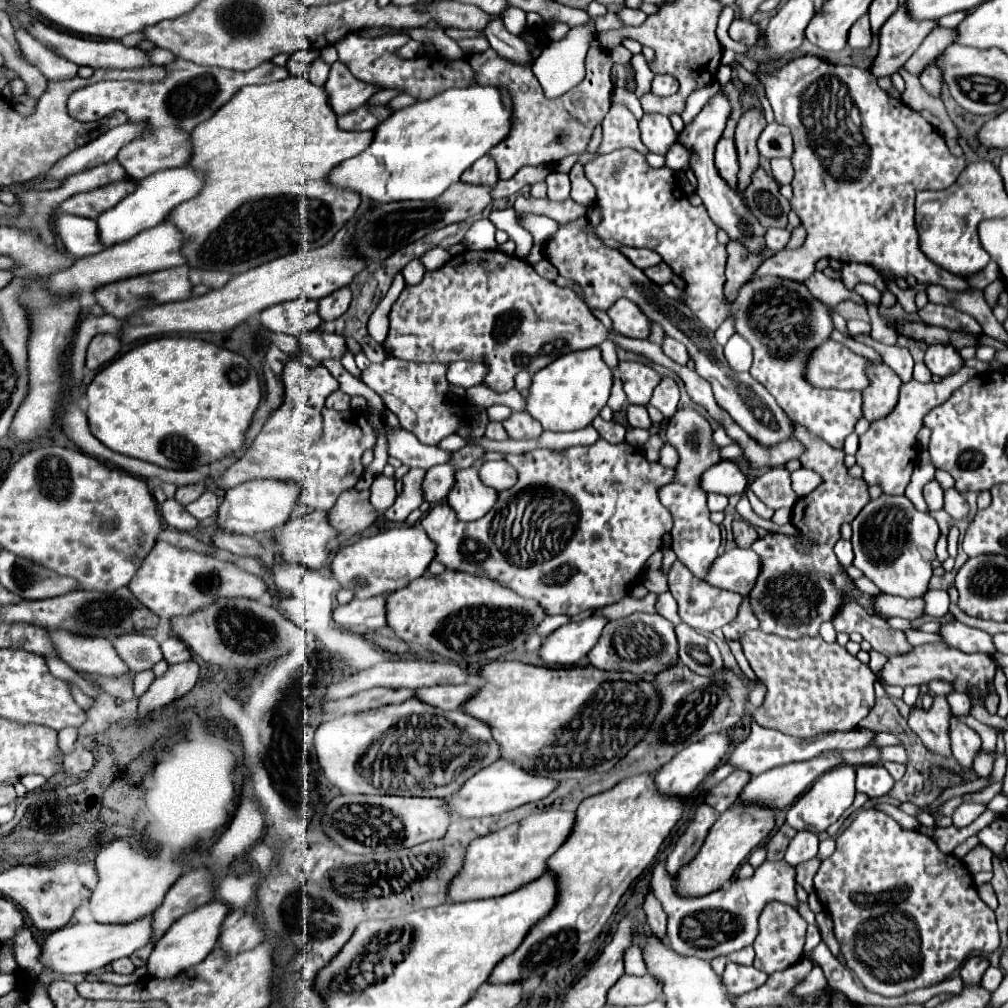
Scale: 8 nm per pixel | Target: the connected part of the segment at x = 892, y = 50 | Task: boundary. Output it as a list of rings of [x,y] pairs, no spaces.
[[[898,7],[898,11],[878,31],[880,47],[870,73],[876,77],[896,73],[934,27],[936,21],[914,21],[906,15],[904,7]]]

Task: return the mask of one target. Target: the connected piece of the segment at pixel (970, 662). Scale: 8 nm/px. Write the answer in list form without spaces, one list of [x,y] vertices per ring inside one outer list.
[[[920,645],[908,655],[890,657],[888,663],[876,673],[876,679],[880,683],[898,685],[898,687],[926,685],[932,679],[940,679],[944,683],[950,683],[954,693],[968,695],[970,701],[974,701],[978,697],[982,701],[982,705],[986,703],[986,697],[990,693],[988,683],[992,681],[992,677],[994,677],[994,663],[990,661],[990,657],[980,655],[980,653],[966,655],[966,653],[952,649],[952,647],[946,647],[946,645]]]

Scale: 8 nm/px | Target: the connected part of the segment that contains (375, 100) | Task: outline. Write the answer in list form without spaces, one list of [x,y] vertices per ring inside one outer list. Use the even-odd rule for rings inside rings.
[[[388,89],[388,91],[378,91],[366,105],[386,105],[390,99],[394,99],[398,95],[398,91],[392,91],[392,89]]]

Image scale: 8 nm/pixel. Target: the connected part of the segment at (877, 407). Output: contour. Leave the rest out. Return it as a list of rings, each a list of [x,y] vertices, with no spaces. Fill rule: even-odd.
[[[876,361],[868,369],[868,377],[870,377],[870,385],[862,391],[864,397],[862,411],[868,421],[874,421],[886,417],[896,407],[898,389],[902,381],[888,365]]]

